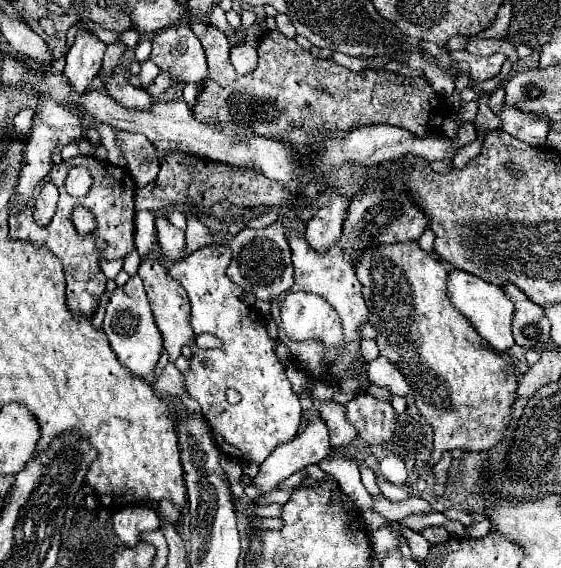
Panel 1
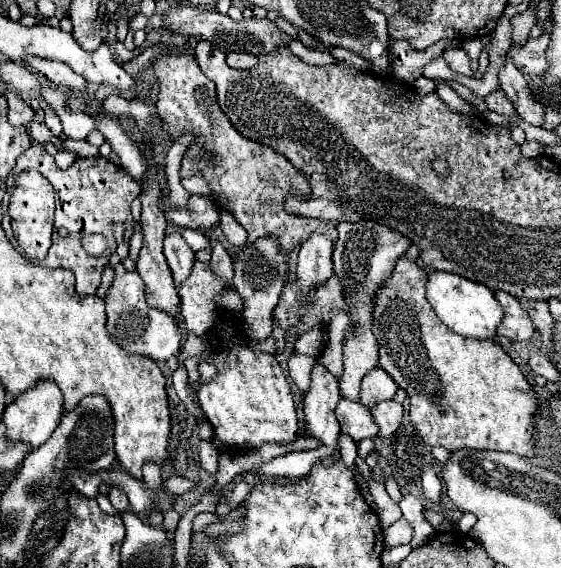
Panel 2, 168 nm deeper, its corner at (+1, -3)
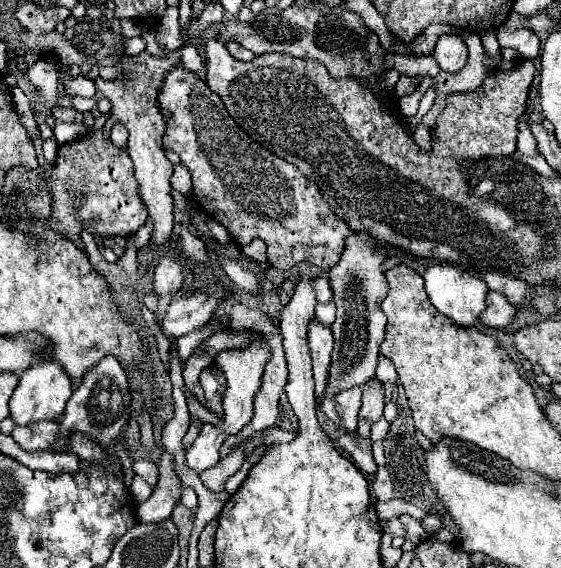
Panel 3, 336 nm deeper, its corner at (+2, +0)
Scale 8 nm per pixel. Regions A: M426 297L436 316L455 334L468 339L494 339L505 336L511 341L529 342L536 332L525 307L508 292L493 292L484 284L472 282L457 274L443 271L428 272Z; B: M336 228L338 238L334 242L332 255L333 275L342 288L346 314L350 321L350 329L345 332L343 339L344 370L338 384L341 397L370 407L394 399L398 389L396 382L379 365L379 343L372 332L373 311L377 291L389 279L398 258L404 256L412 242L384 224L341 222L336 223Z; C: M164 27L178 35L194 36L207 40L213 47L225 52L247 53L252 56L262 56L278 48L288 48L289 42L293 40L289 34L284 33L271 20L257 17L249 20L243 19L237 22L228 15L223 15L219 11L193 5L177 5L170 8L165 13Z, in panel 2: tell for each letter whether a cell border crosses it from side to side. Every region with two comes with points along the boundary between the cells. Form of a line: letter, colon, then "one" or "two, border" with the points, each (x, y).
A: two, border (494, 292), (494, 299), (503, 312), (496, 327), (497, 334)
B: two, border (378, 365), (373, 367), (361, 379), (356, 401)
C: one

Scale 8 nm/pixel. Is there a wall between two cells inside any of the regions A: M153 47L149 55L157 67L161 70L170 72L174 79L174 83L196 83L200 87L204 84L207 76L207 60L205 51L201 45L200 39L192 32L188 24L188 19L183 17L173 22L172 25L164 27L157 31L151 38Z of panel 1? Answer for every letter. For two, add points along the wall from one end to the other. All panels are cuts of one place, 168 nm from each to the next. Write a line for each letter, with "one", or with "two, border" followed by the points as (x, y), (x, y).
A: one

